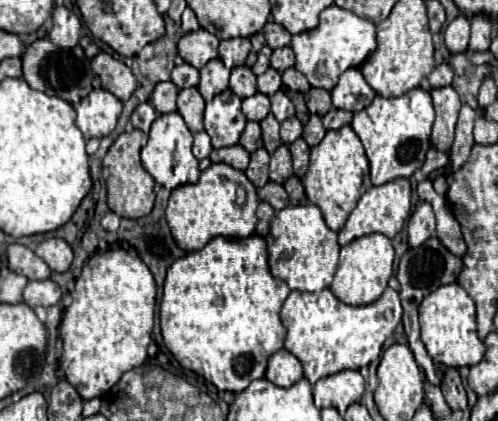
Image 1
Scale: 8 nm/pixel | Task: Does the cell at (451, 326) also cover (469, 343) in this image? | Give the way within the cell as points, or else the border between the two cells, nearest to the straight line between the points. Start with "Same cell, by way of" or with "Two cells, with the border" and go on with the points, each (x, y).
Same cell, by way of (465, 319), (464, 336)

